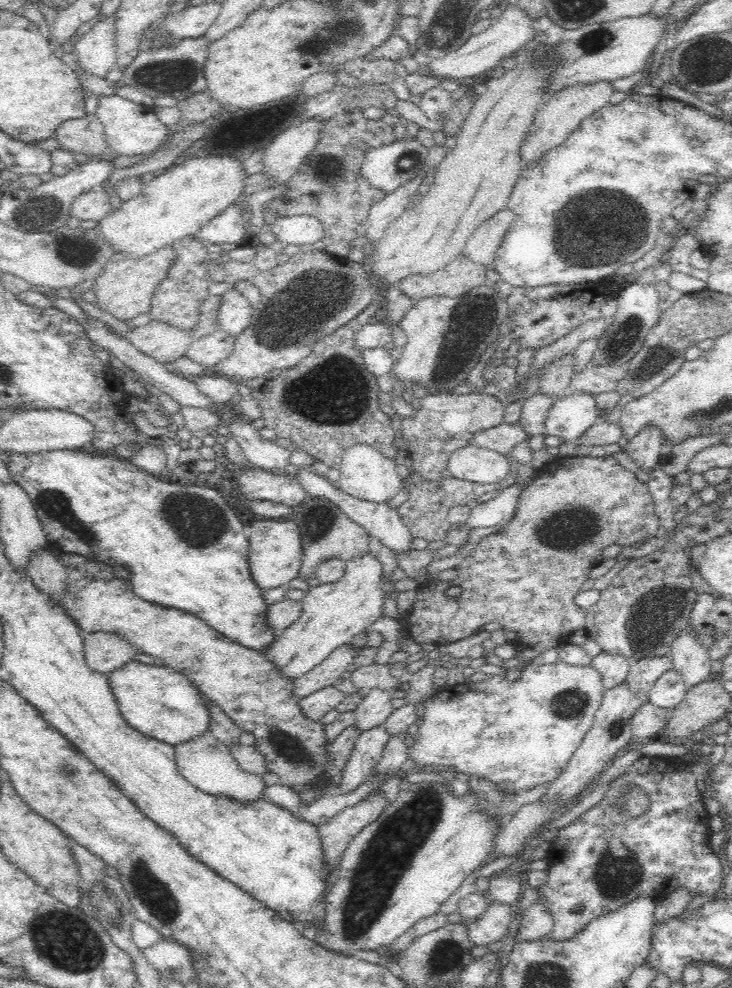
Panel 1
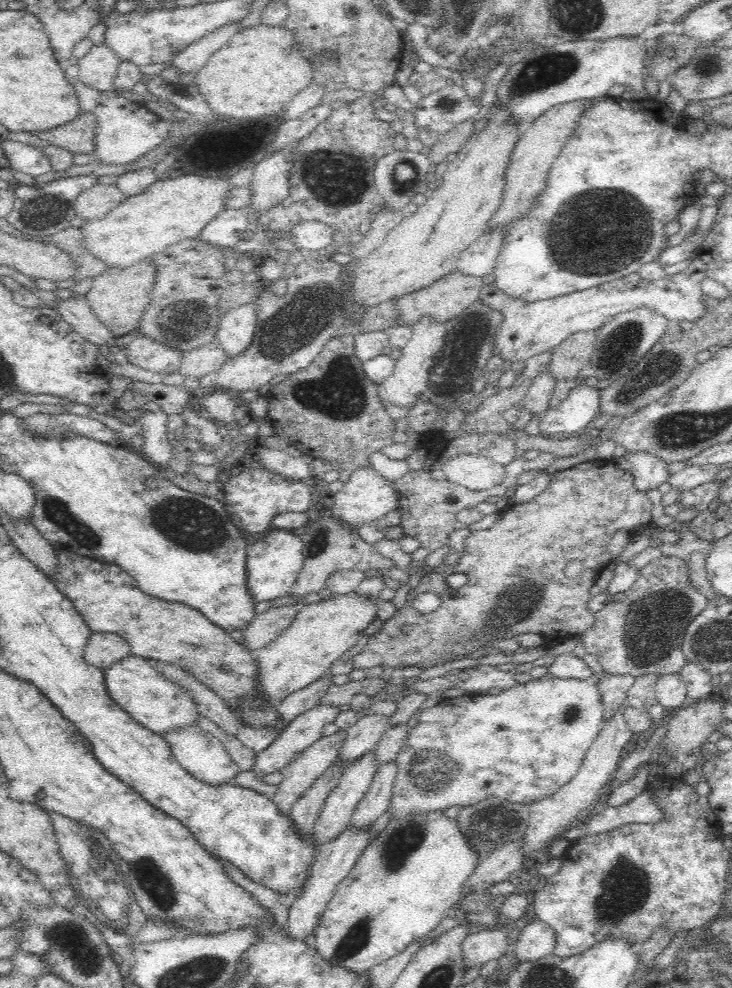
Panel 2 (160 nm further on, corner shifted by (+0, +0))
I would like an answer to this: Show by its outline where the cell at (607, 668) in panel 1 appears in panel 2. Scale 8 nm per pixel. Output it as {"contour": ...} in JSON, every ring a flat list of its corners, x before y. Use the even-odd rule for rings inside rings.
{"contour":[[604,672,595,677,602,701,603,721,609,721,616,711,622,711,627,702,627,694,634,684,632,675,608,675]]}

